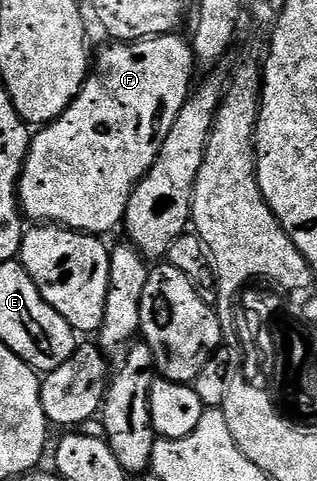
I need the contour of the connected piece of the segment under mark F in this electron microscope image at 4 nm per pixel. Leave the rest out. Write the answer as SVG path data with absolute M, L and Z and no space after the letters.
M169 33L166 35L153 35L135 41L116 41L111 44L113 47L106 48L97 59L95 56L94 70L85 79L80 96L69 105L66 113L62 113L53 123L39 128L32 135L32 144L28 146L28 156L20 174L19 194L23 214L29 220L32 218L32 221L39 221L44 225L59 225L67 227L69 231L82 231L86 235L95 235L97 237L107 236L107 231L112 231L115 227L119 228L123 224L126 205L130 201L134 189L140 184L144 174L156 164L158 153L162 149L162 141L166 141L166 137L170 133L182 105L187 101L194 87L194 82L192 83L192 67L194 68L192 44L187 38L179 39L178 36L179 34Z

